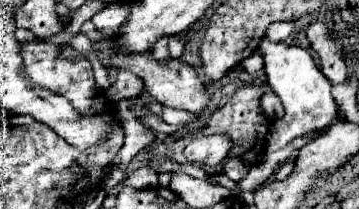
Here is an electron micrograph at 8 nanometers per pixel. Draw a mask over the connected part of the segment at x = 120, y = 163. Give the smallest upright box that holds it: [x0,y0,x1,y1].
[112,99,156,171]

